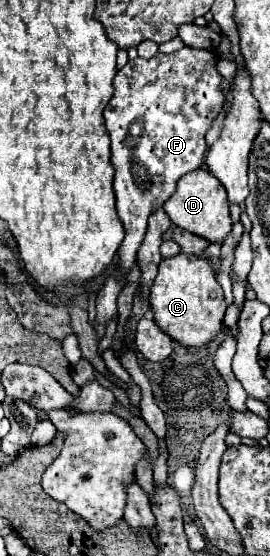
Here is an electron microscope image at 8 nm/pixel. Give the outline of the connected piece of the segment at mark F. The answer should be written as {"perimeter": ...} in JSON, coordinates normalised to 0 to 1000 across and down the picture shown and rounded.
{"perimeter":[[[674,85],[667,92],[630,99],[585,95],[548,110],[519,103],[474,110],[422,138],[422,174],[385,196],[385,214],[415,250],[415,297],[430,304],[430,379],[467,412],[467,426],[437,448],[437,477],[467,487],[467,495],[481,491],[504,469],[504,451],[541,423],[548,390],[570,376],[600,372],[637,354],[674,315],[748,297],[748,282],[770,272],[756,243],[822,192],[822,167],[807,160],[822,135],[800,124],[800,106],[807,99],[793,92]]]}

